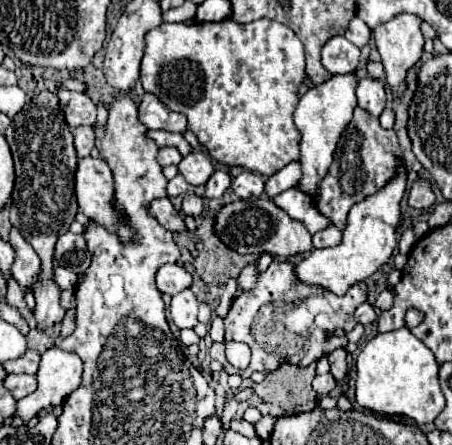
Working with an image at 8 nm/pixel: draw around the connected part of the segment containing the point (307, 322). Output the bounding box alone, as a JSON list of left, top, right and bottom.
[209,262,367,378]

